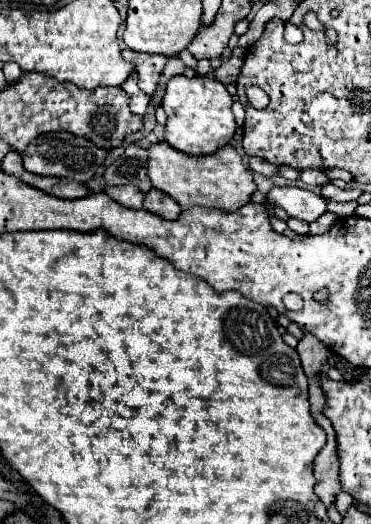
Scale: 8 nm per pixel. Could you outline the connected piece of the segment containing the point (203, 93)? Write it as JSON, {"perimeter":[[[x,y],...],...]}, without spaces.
{"perimeter":[[[205,76],[171,78],[167,82],[167,90],[163,96],[163,108],[167,112],[165,142],[171,148],[189,156],[207,156],[227,146],[237,130],[231,104],[233,98],[227,92],[227,88],[213,78],[205,78]]]}

